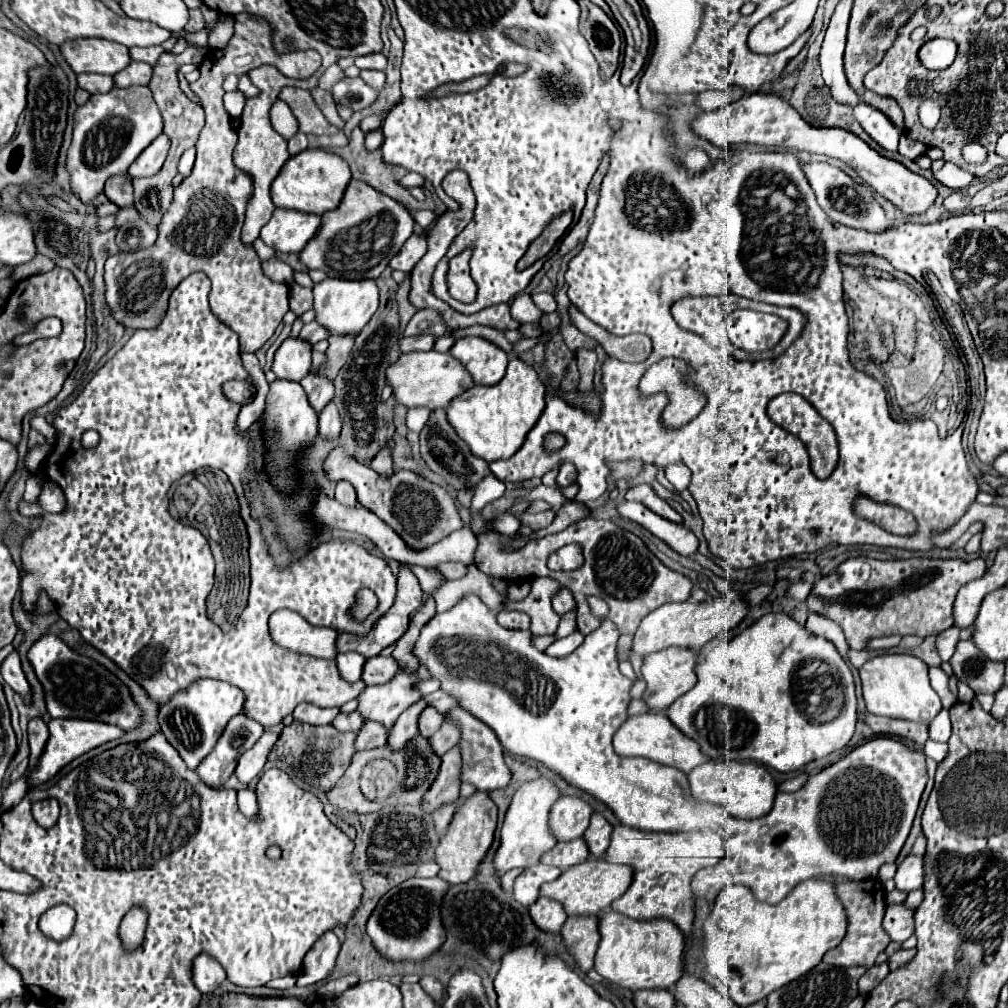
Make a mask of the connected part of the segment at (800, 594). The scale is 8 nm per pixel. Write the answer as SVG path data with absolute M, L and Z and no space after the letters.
M795 582L795 584L791 584L791 588L789 588L789 598L807 600L811 588L813 588L813 582Z

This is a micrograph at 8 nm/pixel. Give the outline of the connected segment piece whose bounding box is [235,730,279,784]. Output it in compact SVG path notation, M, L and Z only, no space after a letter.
M265 730L263 736L255 742L255 746L251 750L247 750L241 758L239 758L239 764L235 768L235 776L243 782L243 784L249 784L253 778L257 778L267 762L267 756L271 752L271 748L275 746L277 742L277 734L275 732L269 732Z

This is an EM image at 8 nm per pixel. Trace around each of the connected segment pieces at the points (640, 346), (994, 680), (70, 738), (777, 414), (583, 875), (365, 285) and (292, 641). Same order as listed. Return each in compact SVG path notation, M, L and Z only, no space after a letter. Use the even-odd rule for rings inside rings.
M569 304L569 318L577 330L597 340L609 356L621 362L643 362L643 358L651 354L651 340L645 334L631 334L623 338L613 336L595 322L591 322L589 318L585 318L573 304Z
M959 642L951 658L951 666L955 676L969 684L975 694L995 694L1005 684L1003 664L989 662L989 658L985 658L985 654L981 654L973 642Z
M53 718L49 720L49 742L41 754L41 760L39 760L39 766L37 770L31 774L31 786L37 786L37 784L43 784L47 780L51 780L63 766L67 766L71 760L79 758L81 754L105 744L105 742L111 742L111 740L117 740L121 738L125 732L113 724L105 724L105 722L93 722L93 720L79 720L79 718Z
M781 394L777 398L773 398L769 402L769 418L779 424L781 428L785 428L787 432L791 432L793 436L797 436L809 452L811 458L811 470L817 478L825 480L829 476L829 472L835 470L837 460L839 460L839 446L837 446L837 436L835 430L829 426L829 422L825 422L825 418L821 414L817 414L817 410L799 394Z
M591 858L579 866L567 868L557 880L541 886L541 896L549 896L561 902L569 916L575 914L591 916L609 910L611 902L621 894L625 894L625 890L631 886L631 880L633 880L633 868L629 864L611 864L605 862L603 858Z
M325 278L323 282L313 286L315 296L315 312L317 322L325 326L331 334L357 334L371 320L379 306L379 292L375 280L341 280L341 278Z
M277 610L269 618L269 630L273 640L293 652L311 654L317 658L335 658L337 656L337 630L333 628L315 628L297 612Z

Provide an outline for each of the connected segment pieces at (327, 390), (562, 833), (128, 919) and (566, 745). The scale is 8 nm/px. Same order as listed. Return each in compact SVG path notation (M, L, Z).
M313 370L301 380L301 386L305 388L309 402L317 412L321 412L329 404L329 400L333 398L333 392L335 392L333 382L325 382L325 378L317 378L317 374L313 374Z
M575 796L559 798L551 810L551 820L549 820L555 838L559 842L569 842L583 836L583 832L589 826L591 814L593 808L581 798Z
M133 906L133 910L129 910L129 914L125 916L125 920L123 920L123 940L129 948L139 946L139 942L143 940L147 916L149 914L145 914L145 908L141 908L141 906Z
M477 594L463 596L451 610L437 614L427 626L423 626L415 654L419 662L425 664L433 674L433 678L441 680L443 690L451 692L465 710L495 730L505 752L545 764L553 772L561 774L569 784L605 802L623 824L649 832L689 832L709 828L725 838L729 852L731 842L735 842L735 852L739 850L735 856L741 854L743 860L755 862L755 868L761 868L765 858L765 874L769 882L767 890L773 890L771 894L775 896L757 896L763 902L777 904L799 882L819 874L839 874L849 880L865 880L875 878L881 864L895 862L909 836L921 794L927 784L923 750L913 750L893 738L873 738L849 752L837 764L821 770L819 774L813 774L801 790L793 794L779 792L773 810L765 818L737 820L721 806L697 802L689 794L689 782L681 770L667 768L647 758L625 758L613 750L613 734L629 718L627 706L631 702L629 692L633 680L619 672L615 654L619 636L617 628L607 617L607 603L596 596L589 596L587 601L591 611L603 624L565 658L551 658L545 652L533 648L529 630L501 628L495 620L495 612L489 610Z

